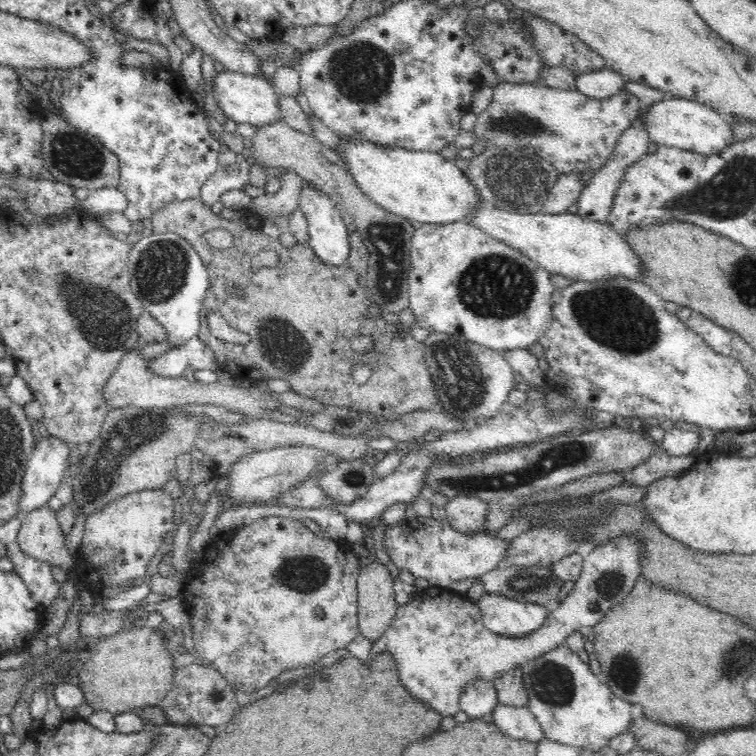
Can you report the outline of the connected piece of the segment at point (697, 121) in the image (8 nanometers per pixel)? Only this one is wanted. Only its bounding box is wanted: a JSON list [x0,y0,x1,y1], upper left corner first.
[641,98,733,154]

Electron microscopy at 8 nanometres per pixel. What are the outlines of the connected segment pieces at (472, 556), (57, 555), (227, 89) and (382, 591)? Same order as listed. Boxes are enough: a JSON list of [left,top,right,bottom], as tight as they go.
[[385,518,510,588],[17,505,76,570],[214,70,281,127],[357,561,399,642]]

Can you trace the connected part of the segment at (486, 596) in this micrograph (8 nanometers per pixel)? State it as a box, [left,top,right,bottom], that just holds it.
[476,592,551,638]

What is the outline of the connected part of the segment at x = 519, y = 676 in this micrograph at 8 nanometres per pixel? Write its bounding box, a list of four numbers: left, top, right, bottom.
[493,665,528,707]

